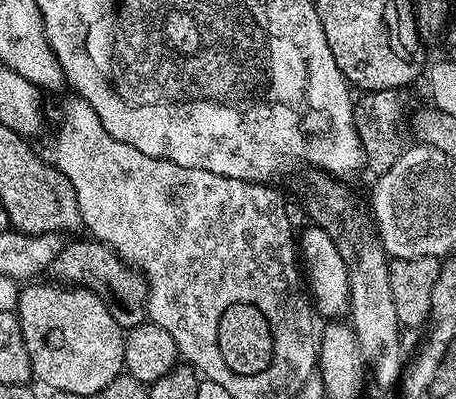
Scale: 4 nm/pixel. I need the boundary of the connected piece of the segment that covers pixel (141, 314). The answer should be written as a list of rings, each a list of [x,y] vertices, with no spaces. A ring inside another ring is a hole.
[[[85,239],[63,244],[60,255],[51,263],[48,270],[51,278],[79,289],[91,289],[112,311],[112,319],[123,331],[135,329],[147,320],[146,278],[132,265],[127,265],[114,250],[102,241]]]

